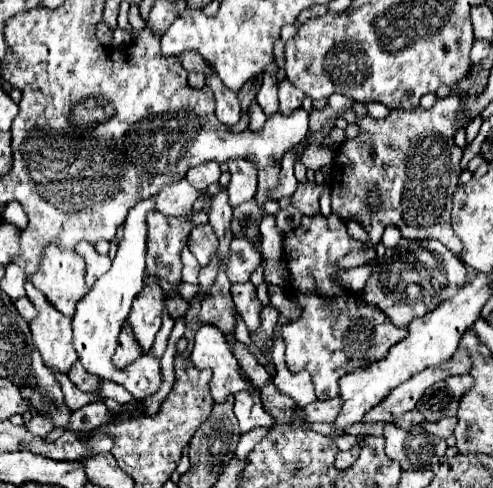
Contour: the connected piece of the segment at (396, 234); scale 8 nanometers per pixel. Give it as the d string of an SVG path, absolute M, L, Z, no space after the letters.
M388 226L388 228L384 230L384 236L382 236L382 244L384 244L386 248L394 248L394 246L400 242L400 238L402 238L400 230L398 230L398 228L392 228L392 226Z

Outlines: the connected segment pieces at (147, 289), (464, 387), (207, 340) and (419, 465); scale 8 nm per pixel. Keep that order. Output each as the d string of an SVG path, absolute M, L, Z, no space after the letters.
M148 276L144 280L144 290L136 296L136 300L132 304L132 312L128 316L136 342L140 344L144 354L150 352L150 348L154 344L154 336L160 330L162 306L164 306L164 292L158 286L158 280Z
M470 374L446 378L444 382L438 382L432 388L428 388L428 392L424 392L416 408L424 414L426 420L440 420L446 416L456 416L458 404L464 392L472 388L472 384L474 380Z
M204 324L196 332L190 360L196 368L212 370L210 394L214 402L224 402L230 394L242 390L256 390L248 378L240 376L238 360L232 356L224 334L212 324Z
M386 424L386 454L388 458L400 462L402 470L422 470L438 464L446 452L446 440L424 432L422 426L412 426L408 430Z

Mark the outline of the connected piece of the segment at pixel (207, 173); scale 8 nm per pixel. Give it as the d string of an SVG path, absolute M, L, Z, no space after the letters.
M206 162L206 164L200 164L196 168L190 168L186 172L186 180L198 188L198 190L206 190L210 184L218 182L220 178L220 164L218 162Z

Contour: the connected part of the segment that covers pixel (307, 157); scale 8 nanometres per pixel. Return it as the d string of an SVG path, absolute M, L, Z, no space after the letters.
M310 144L304 154L301 155L300 160L307 169L317 171L323 166L332 165L336 156L334 148L326 148L322 144Z

